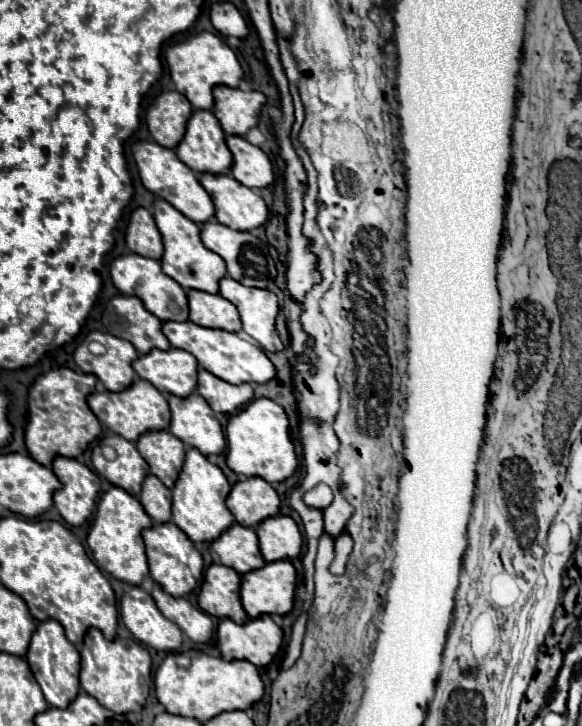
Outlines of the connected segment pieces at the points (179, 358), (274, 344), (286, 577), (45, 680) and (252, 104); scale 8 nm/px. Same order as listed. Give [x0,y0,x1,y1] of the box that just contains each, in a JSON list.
[[131,350,197,398],[219,276,283,352],[241,560,295,618],[25,620,79,708],[213,86,265,136]]

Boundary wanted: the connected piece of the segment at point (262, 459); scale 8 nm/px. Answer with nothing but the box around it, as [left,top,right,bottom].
[227,398,297,482]

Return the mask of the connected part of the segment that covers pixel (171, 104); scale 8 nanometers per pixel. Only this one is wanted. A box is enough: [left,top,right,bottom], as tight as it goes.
[147,90,193,148]

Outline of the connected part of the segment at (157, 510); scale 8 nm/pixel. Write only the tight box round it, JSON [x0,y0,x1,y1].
[139,474,171,522]

